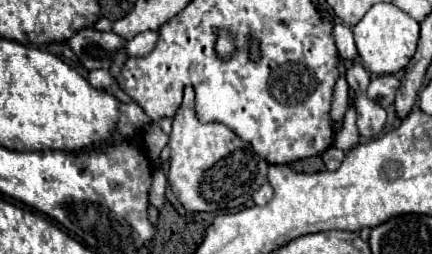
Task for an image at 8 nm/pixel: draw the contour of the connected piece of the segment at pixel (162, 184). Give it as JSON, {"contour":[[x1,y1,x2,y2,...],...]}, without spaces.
{"contour":[[161,169,155,170,152,177,152,184,149,189,149,202,157,209,160,209,166,202,166,185,167,178,165,173]]}

